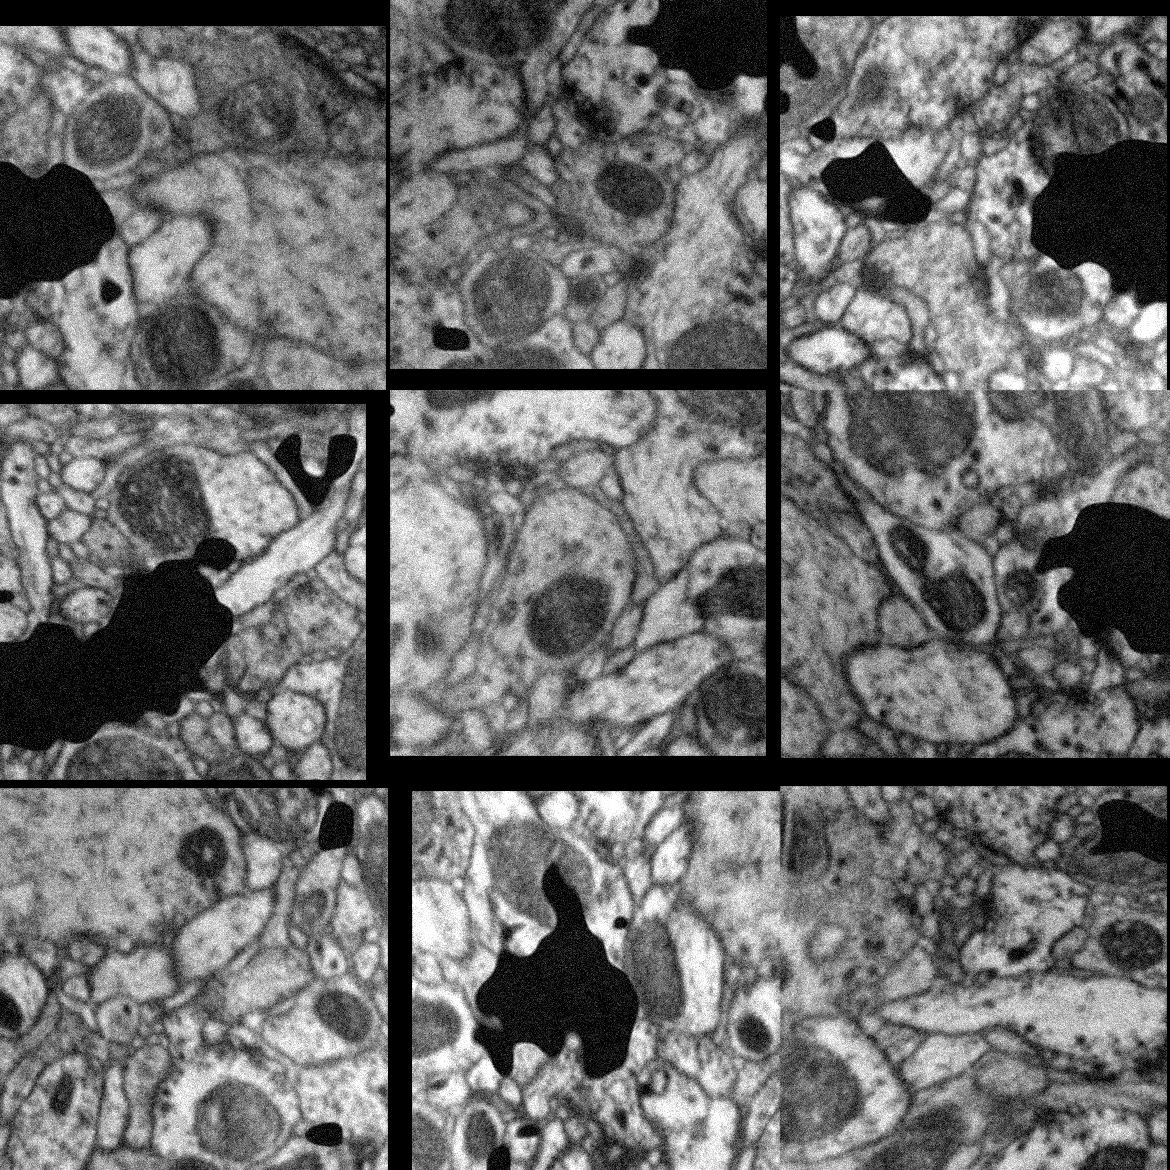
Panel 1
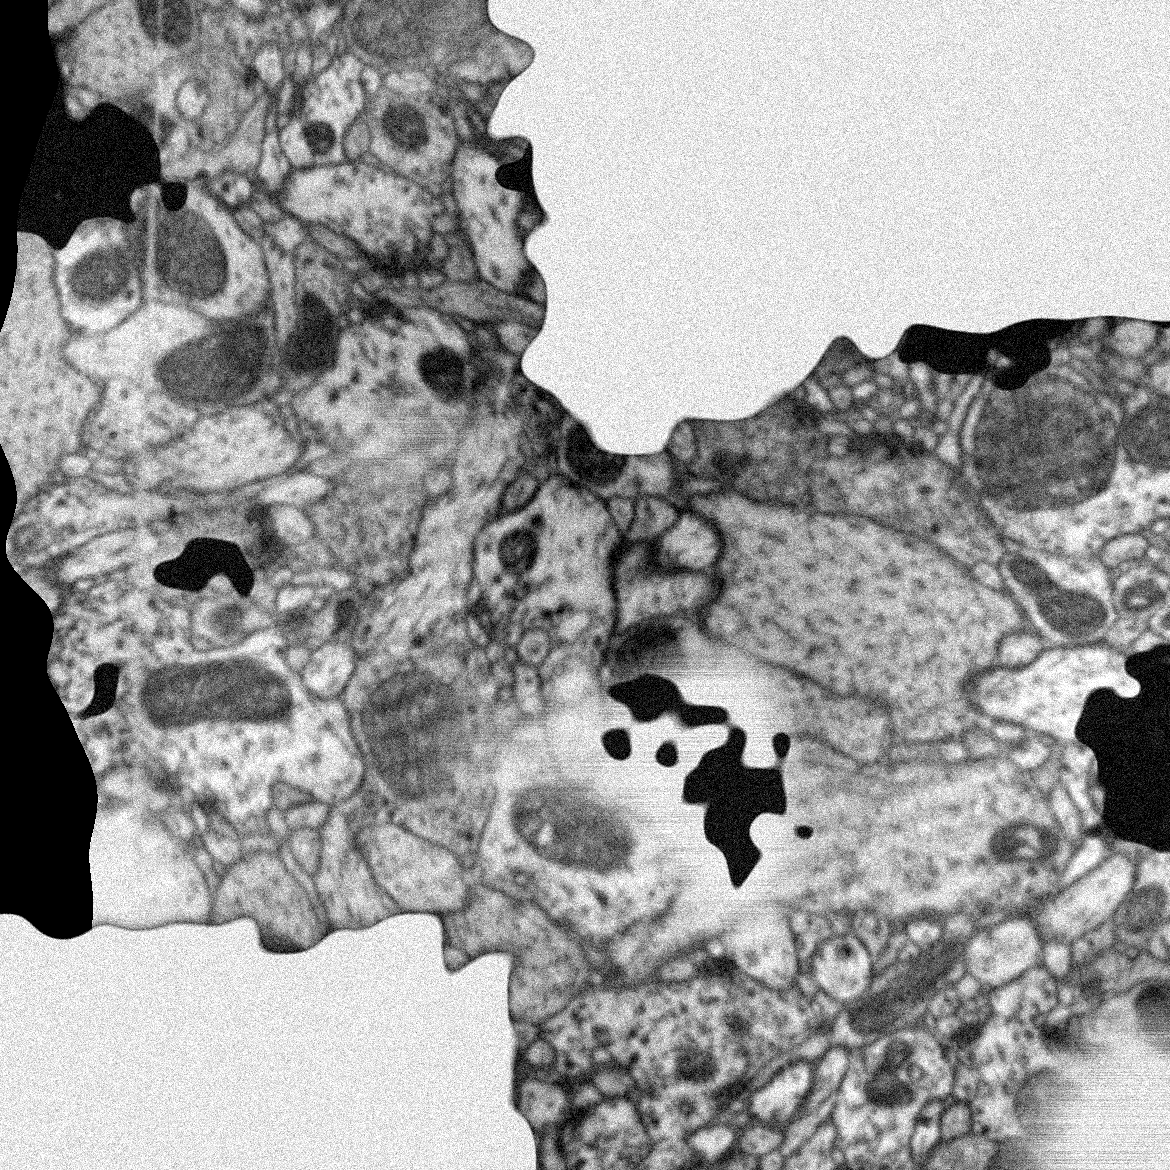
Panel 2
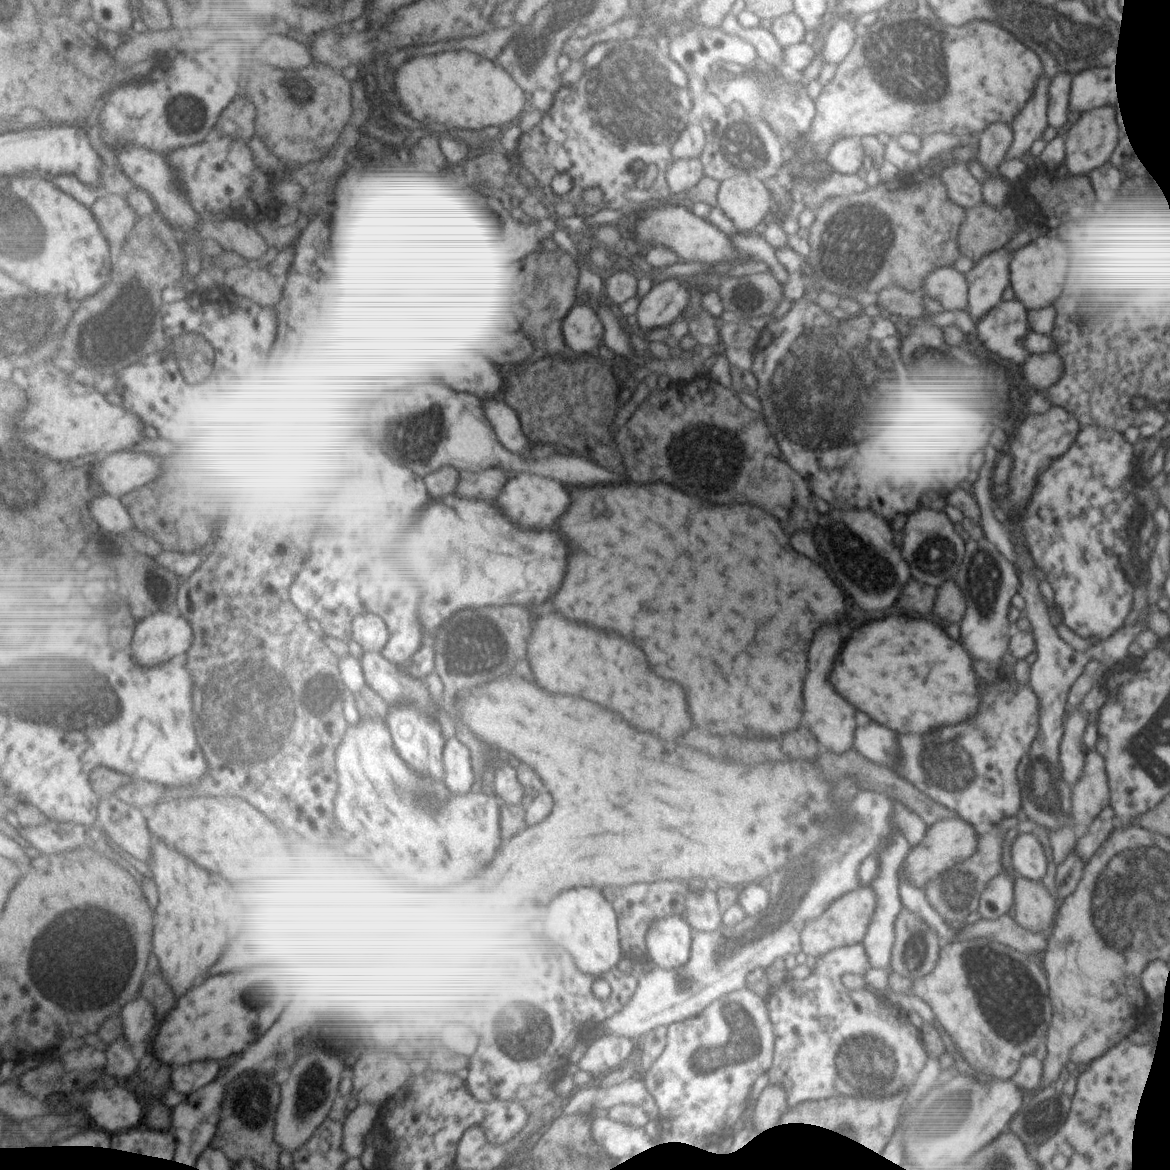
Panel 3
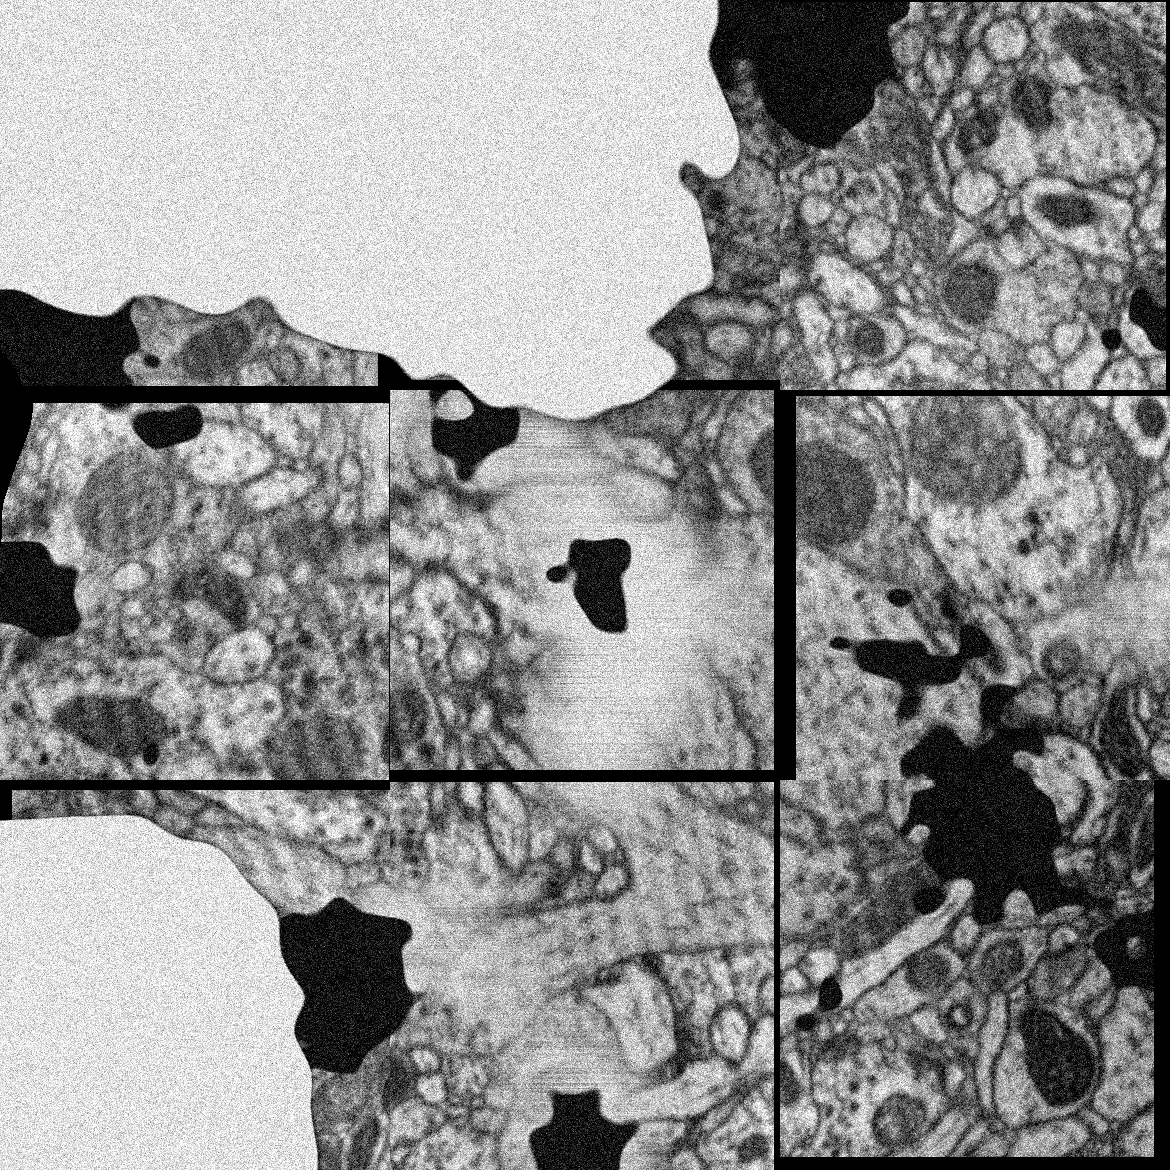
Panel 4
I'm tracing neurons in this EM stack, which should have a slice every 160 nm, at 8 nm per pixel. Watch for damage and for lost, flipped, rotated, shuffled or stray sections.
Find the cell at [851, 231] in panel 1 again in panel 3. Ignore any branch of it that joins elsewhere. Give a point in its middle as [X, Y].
[429, 155]

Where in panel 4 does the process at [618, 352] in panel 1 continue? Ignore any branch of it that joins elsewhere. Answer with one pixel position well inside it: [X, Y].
[244, 656]

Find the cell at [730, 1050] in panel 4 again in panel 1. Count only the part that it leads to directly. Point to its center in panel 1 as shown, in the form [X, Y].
[11, 997]

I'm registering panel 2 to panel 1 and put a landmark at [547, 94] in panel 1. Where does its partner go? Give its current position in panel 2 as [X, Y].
[282, 434]

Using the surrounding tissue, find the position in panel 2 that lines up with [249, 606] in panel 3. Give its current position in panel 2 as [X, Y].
[425, 624]

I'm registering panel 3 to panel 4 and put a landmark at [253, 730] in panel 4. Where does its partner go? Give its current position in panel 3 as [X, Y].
[180, 693]

